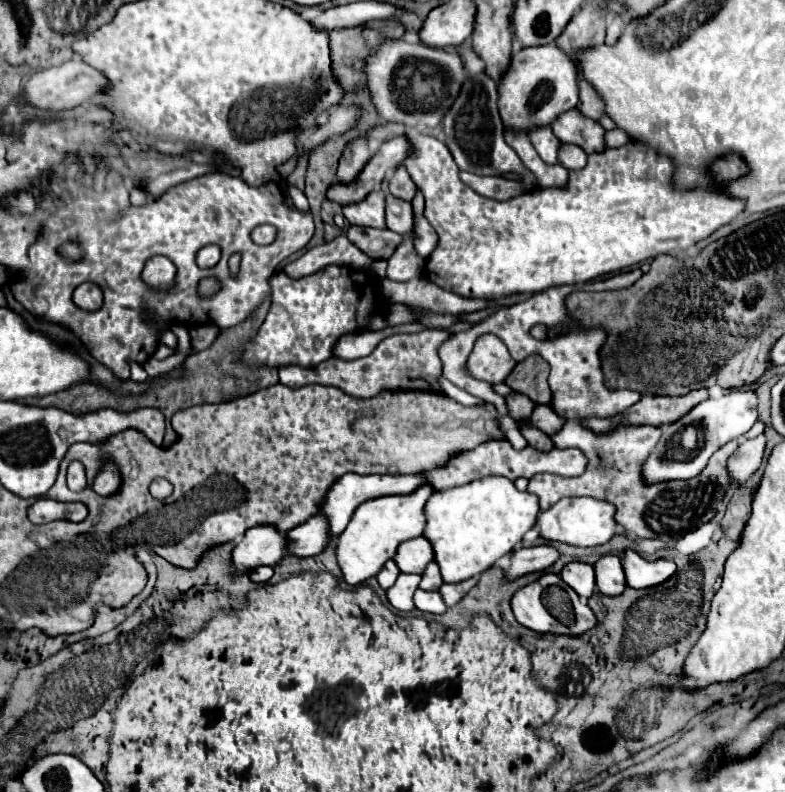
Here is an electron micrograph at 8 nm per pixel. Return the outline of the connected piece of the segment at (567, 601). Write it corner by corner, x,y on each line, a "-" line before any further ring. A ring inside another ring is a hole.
543,574
537,582
523,586
511,600
511,610
515,620
537,632
537,634
563,634
563,636
581,636
587,630
597,626
597,618
593,610
581,602
573,588
569,588
557,574

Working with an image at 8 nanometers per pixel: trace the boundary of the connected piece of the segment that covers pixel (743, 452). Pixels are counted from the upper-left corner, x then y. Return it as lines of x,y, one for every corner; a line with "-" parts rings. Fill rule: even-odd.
763,434
753,440
743,440
727,464
731,482
743,484
761,466
763,452
765,452
765,436

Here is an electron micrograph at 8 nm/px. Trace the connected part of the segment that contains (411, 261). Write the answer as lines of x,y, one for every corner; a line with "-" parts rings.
407,234
403,244
395,250
395,254
387,260
387,278
391,280
411,280
421,274
425,260
421,260
413,252
413,236

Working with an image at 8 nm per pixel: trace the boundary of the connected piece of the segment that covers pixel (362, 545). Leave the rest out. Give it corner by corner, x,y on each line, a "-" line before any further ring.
423,486
413,494
407,496
385,496
377,500
369,500
353,512
351,522
347,524
345,532
337,540
337,564
343,574
343,582
355,586
363,580
375,576
387,560
391,560
397,552
397,546
403,540
411,540
415,536
423,534
425,528
425,516
423,506
427,498
433,494
431,488

